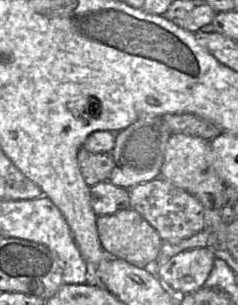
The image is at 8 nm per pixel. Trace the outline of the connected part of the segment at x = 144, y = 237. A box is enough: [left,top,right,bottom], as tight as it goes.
[96,208,163,268]

